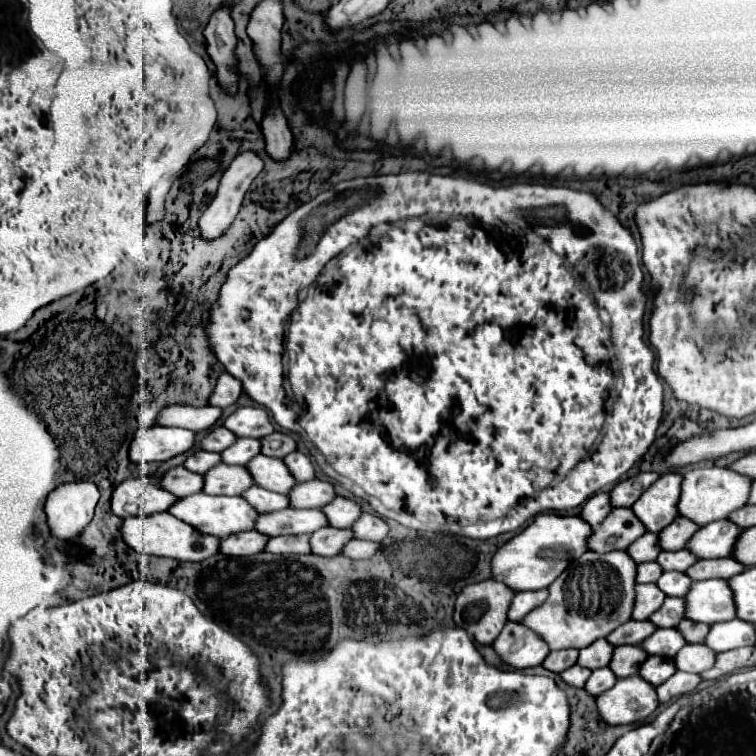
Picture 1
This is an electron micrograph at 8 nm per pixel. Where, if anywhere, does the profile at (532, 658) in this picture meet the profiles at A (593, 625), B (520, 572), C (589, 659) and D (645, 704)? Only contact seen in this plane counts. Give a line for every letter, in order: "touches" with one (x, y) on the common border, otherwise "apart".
A: touches (536, 635)
B: apart
C: apart
D: apart

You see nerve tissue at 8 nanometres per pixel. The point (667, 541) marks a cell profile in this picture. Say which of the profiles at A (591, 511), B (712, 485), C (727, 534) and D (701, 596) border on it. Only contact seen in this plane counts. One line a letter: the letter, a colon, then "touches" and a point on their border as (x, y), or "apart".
A: apart
B: touches (688, 520)
C: touches (690, 536)
D: apart

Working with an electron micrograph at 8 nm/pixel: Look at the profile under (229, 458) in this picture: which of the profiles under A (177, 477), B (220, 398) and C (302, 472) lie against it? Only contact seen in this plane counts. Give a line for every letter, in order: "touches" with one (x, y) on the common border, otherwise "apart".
A: apart
B: apart
C: apart

